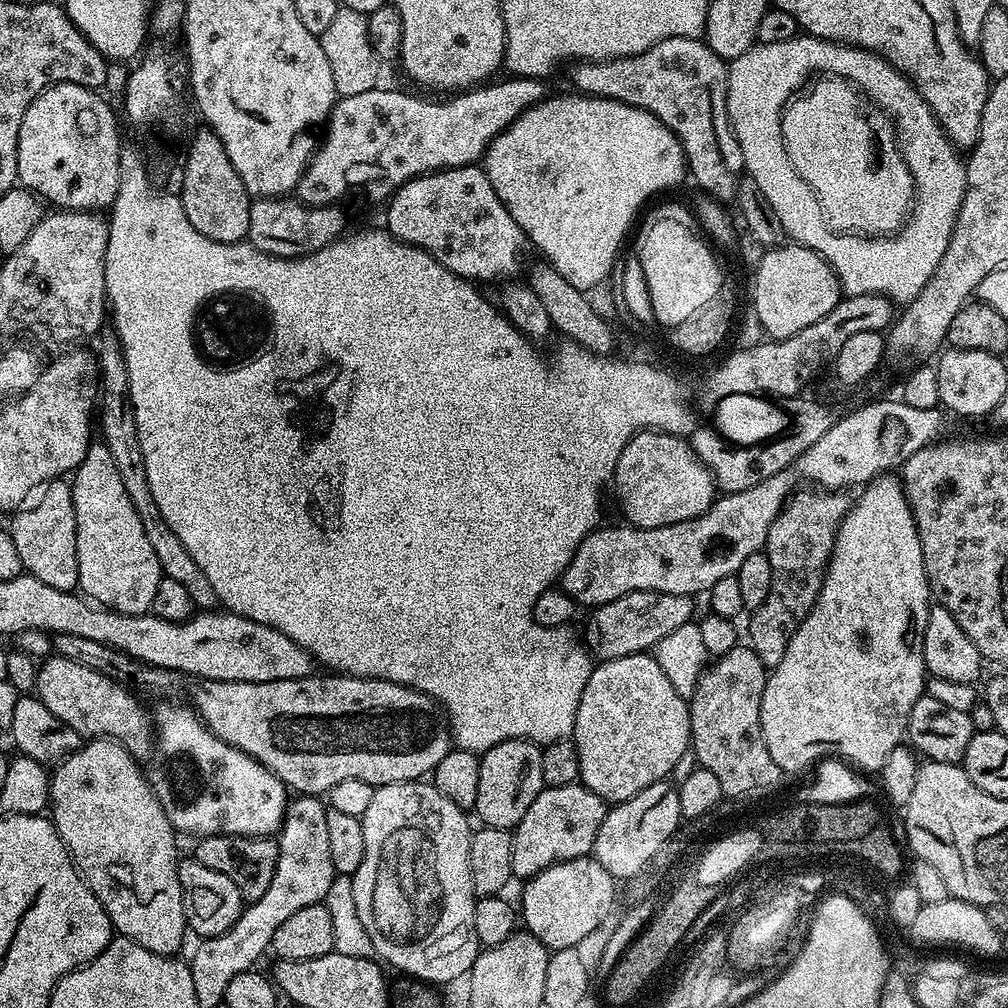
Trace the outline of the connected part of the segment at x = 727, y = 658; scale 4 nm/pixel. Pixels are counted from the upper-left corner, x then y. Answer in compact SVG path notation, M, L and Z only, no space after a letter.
M738 646L726 654L715 657L705 667L698 678L696 693L690 697L688 713L692 727L691 755L696 755L695 763L701 768L710 770L714 778L718 778L718 786L722 786L724 796L748 796L759 788L772 788L782 779L778 762L770 758L770 750L766 750L766 742L762 738L760 711L762 710L762 690L766 690L769 669L765 668L762 658L754 654L747 646Z

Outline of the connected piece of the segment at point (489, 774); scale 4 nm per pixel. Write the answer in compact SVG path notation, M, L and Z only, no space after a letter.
M507 740L494 746L489 752L480 756L478 770L478 798L474 809L475 815L480 815L479 823L490 828L515 829L522 814L530 810L530 802L538 798L538 794L545 788L542 778L542 748L530 740Z

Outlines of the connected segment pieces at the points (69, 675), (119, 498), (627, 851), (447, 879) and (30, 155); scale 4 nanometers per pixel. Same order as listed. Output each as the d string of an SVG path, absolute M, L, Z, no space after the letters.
M52 654L39 665L34 692L54 718L66 722L81 738L118 740L140 762L153 755L153 717L117 680L90 670L90 666L78 666L78 662L70 662L70 658Z
M103 442L88 445L86 458L70 480L74 498L74 522L78 534L78 588L89 601L123 616L142 616L152 611L162 573L158 554L150 547L142 518L122 486L114 457Z
M660 780L654 786L646 786L634 798L613 803L602 826L598 826L598 838L594 838L591 855L612 875L613 880L622 882L631 872L648 866L661 842L672 839L682 823L678 787L668 780Z
M407 780L401 784L381 784L374 787L374 799L370 801L366 814L360 817L362 838L366 838L366 854L362 854L362 866L358 866L358 870L351 877L354 886L354 906L358 906L358 920L362 922L370 938L372 952L385 965L393 964L398 971L412 976L408 978L413 981L427 982L432 986L443 986L458 974L471 971L476 955L482 950L482 945L478 942L478 934L474 934L474 906L478 897L470 878L470 842L474 828L473 825L468 825L468 820L464 816L467 816L465 809L454 806L454 802L450 802L446 794L439 792L435 784L420 780Z
M51 84L26 110L26 118L22 118L22 130L18 134L18 170L16 179L23 187L36 193L41 200L49 205L55 206L60 210L69 212L94 212L97 210L111 209L114 198L118 194L118 182L120 181L120 150L122 141L120 141L120 128L116 125L116 116L112 113L112 108L106 101L100 97L99 91L91 88L83 88L77 84Z

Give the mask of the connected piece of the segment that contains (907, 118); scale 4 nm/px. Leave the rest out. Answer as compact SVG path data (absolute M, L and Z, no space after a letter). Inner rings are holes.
M798 34L794 38L790 38L786 42L770 42L769 44L761 44L759 42L753 44L752 48L750 50L746 50L746 54L742 54L739 56L737 60L731 61L731 63L728 64L728 117L730 118L730 122L732 123L732 129L734 130L734 134L738 138L738 146L742 146L742 158L744 159L744 172L747 176L750 178L754 178L754 182L758 182L758 187L762 190L762 194L766 194L766 202L770 202L770 206L774 206L774 214L778 214L778 222L782 222L782 226L784 227L784 234L785 237L789 241L795 242L797 244L800 244L803 248L809 248L810 250L814 250L818 253L818 255L823 258L827 262L829 266L834 270L834 274L838 279L840 279L840 290L841 293L843 293L844 296L857 296L858 294L878 294L879 296L886 296L889 300L895 302L897 305L903 306L906 304L909 304L910 301L920 293L922 290L922 286L926 286L926 282L930 282L930 274L934 274L934 270L938 270L938 262L942 262L942 254L946 254L946 246L950 242L950 238L952 237L952 231L954 230L954 226L956 225L956 219L958 218L958 210L962 206L962 198L966 194L966 164L965 161L962 159L961 153L958 151L955 144L952 143L952 140L944 131L942 130L942 126L938 122L938 118L935 116L935 114L930 110L930 106L926 101L922 98L922 94L918 94L918 90L915 88L915 86L912 84L912 81L908 79L907 76L903 76L897 68L892 65L889 60L886 58L882 58L880 55L878 55L876 52L871 52L870 50L866 50L865 48L855 48L853 44L839 44L838 42L834 42L833 40L823 40L822 38L818 38L817 36L809 36L807 34ZM817 74L831 74L833 76L840 76L843 78L847 78L865 97L872 96L872 100L874 103L877 104L878 107L881 108L884 112L889 112L890 115L892 115L892 118L890 118L891 123L894 125L894 132L895 135L898 137L898 149L900 152L900 155L904 157L904 162L906 166L908 167L908 170L910 174L912 175L912 181L915 184L915 199L914 203L912 205L912 209L910 211L910 215L907 220L904 221L904 225L902 228L900 228L899 233L900 236L896 240L872 240L872 244L868 244L868 240L836 240L836 236L832 236L831 232L828 232L827 228L824 226L824 224L821 223L820 215L817 212L817 208L814 207L814 201L812 198L812 195L809 195L808 188L804 187L804 184L800 183L800 180L797 179L796 173L792 172L792 168L789 168L788 160L785 160L785 147L783 146L783 132L782 132L782 126L780 125L779 115L782 114L782 110L784 107L787 106L789 100L793 99L794 94L799 93L796 92L799 90L800 87L803 86L804 83L807 82L808 79L811 81L813 77L815 77Z

